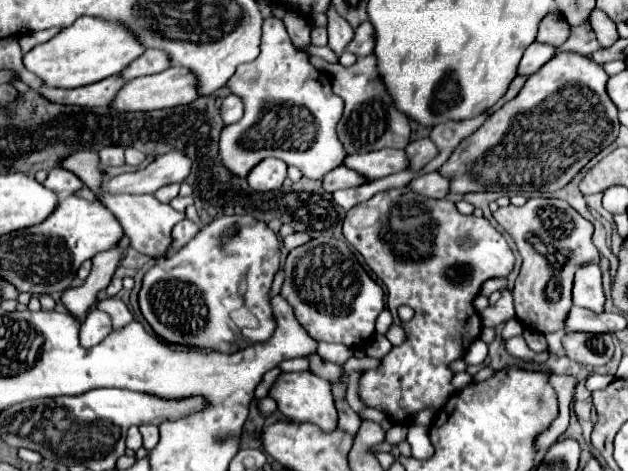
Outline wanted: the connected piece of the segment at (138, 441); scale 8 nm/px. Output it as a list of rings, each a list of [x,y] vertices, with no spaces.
[[[132,426],[128,430],[128,436],[126,436],[126,448],[130,450],[138,450],[142,446],[142,436],[140,436],[140,430],[138,426]]]

